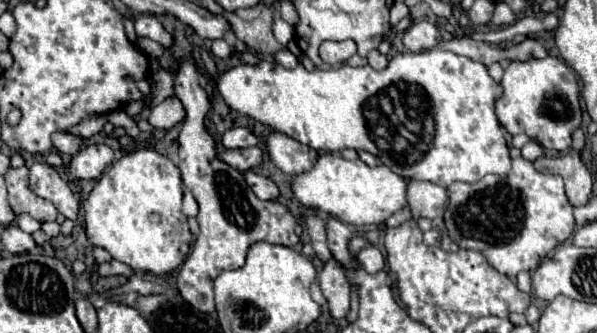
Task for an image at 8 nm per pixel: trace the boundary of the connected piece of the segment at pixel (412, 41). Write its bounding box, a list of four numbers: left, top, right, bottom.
[402,19,442,53]

